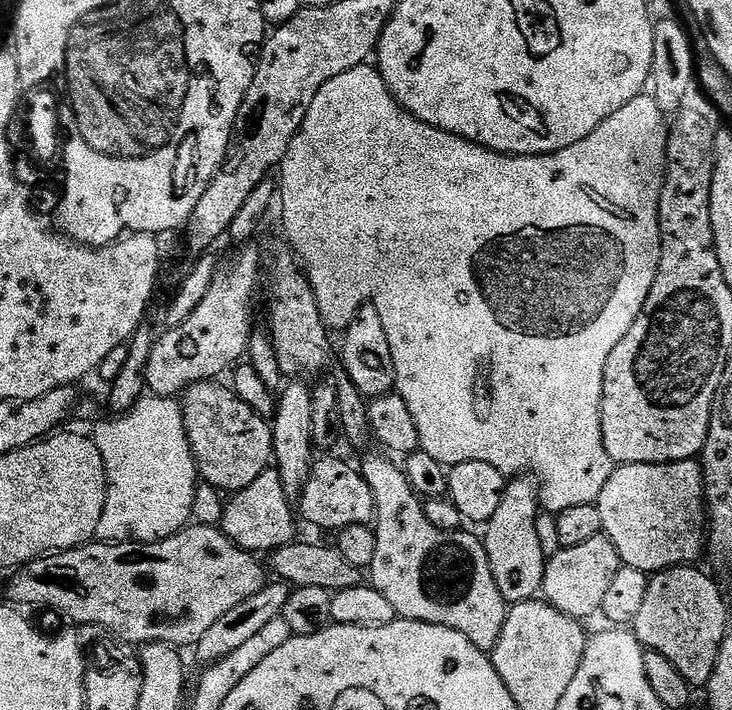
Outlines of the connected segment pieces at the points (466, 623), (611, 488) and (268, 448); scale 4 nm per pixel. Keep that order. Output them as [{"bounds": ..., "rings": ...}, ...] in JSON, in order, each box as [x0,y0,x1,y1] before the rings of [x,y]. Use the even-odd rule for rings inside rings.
[{"bounds":[358,456,510,653],"rings":[[[368,456],[364,460],[364,465],[359,465],[358,471],[363,476],[364,481],[370,486],[370,494],[374,494],[374,506],[376,507],[376,515],[374,517],[374,527],[376,529],[376,541],[378,542],[378,550],[374,550],[374,562],[370,569],[371,587],[377,588],[379,592],[390,601],[390,606],[394,606],[397,617],[405,620],[421,620],[427,624],[436,625],[437,629],[444,630],[449,628],[452,632],[457,632],[460,636],[465,636],[470,643],[476,648],[481,648],[481,653],[491,653],[492,649],[496,647],[498,638],[502,634],[502,626],[506,622],[508,617],[508,609],[510,607],[509,601],[504,599],[502,590],[498,590],[498,582],[494,582],[494,574],[492,573],[492,567],[490,562],[486,558],[486,550],[484,549],[484,541],[479,535],[471,536],[470,533],[464,532],[465,530],[457,530],[454,532],[447,532],[436,526],[430,526],[430,522],[426,518],[422,507],[422,500],[416,495],[415,490],[411,486],[411,482],[408,481],[405,469],[395,464],[395,459],[384,456]]]},{"bounds":[595,459,706,574],"rings":[[[699,459],[673,464],[622,464],[613,467],[610,482],[602,486],[602,494],[595,503],[602,514],[603,535],[614,542],[620,563],[625,568],[649,574],[666,568],[692,566],[706,548],[706,505],[704,502],[704,470]]]},{"bounds":[182,382,273,493],"rings":[[[220,382],[192,384],[182,393],[182,411],[184,413],[184,429],[190,442],[192,458],[196,462],[199,479],[211,488],[219,488],[221,493],[241,492],[258,474],[262,474],[273,463],[272,425],[264,420],[246,402],[237,398],[231,387],[220,385]]]}]

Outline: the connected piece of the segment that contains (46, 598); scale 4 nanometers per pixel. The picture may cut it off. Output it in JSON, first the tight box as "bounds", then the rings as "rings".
{"bounds":[7,526,266,646],"rings":[[[189,526],[164,540],[153,540],[151,542],[89,542],[78,548],[70,548],[66,552],[57,552],[41,556],[39,560],[31,560],[31,562],[15,569],[9,575],[12,577],[8,580],[9,598],[7,597],[7,599],[16,606],[24,606],[20,604],[41,604],[44,608],[53,608],[54,611],[61,612],[66,619],[73,620],[76,624],[93,624],[96,628],[105,628],[108,631],[105,633],[133,646],[153,644],[154,642],[162,642],[173,646],[185,646],[184,644],[195,646],[202,638],[202,634],[206,634],[206,630],[210,630],[210,626],[214,626],[214,622],[218,622],[218,618],[222,618],[222,614],[227,614],[233,606],[238,606],[238,602],[250,598],[250,594],[258,594],[258,590],[264,588],[266,568],[265,565],[263,568],[256,560],[259,559],[253,553],[237,546],[230,537],[224,535],[219,527]]]}

